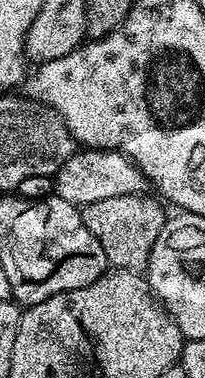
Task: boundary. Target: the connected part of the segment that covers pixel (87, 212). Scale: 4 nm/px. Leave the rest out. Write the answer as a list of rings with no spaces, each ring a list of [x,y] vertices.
[[[115,195],[112,199],[100,199],[100,203],[81,206],[84,227],[96,235],[100,247],[104,247],[107,262],[115,269],[142,271],[150,264],[152,247],[168,220],[168,213],[162,210],[163,202],[157,196],[150,196]]]

